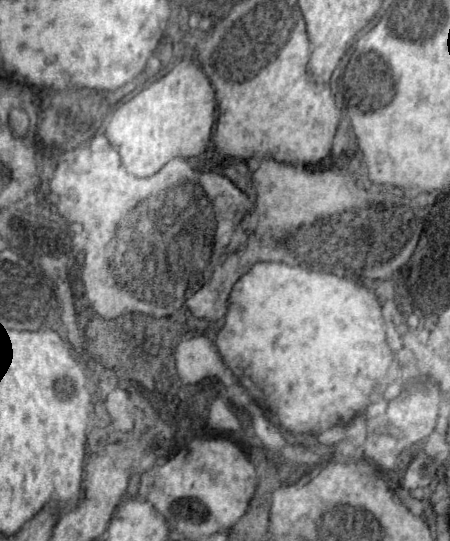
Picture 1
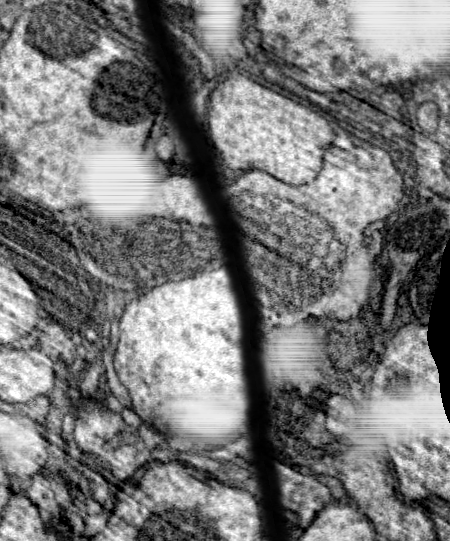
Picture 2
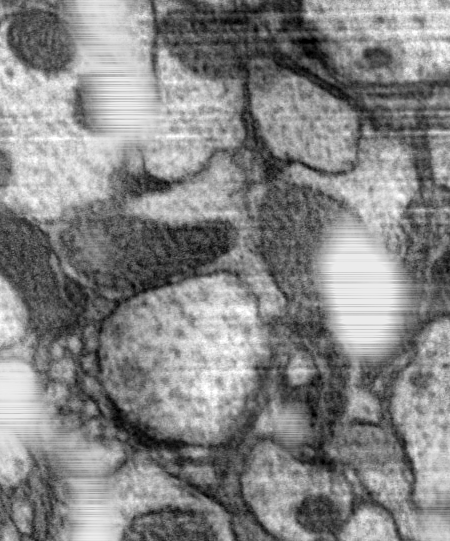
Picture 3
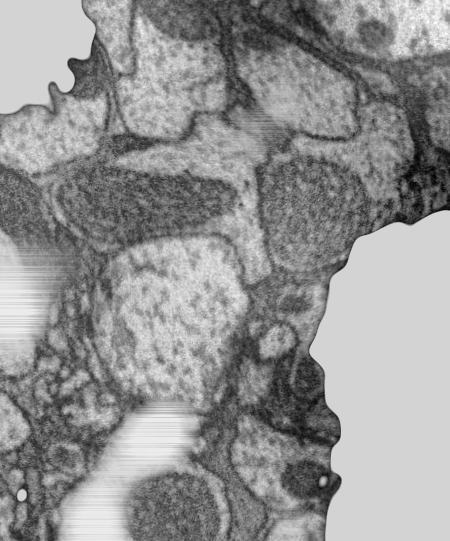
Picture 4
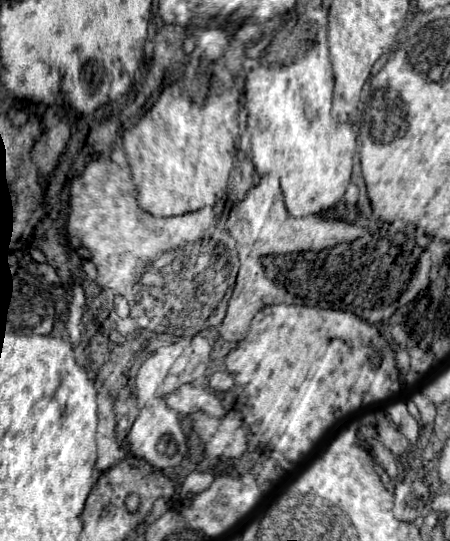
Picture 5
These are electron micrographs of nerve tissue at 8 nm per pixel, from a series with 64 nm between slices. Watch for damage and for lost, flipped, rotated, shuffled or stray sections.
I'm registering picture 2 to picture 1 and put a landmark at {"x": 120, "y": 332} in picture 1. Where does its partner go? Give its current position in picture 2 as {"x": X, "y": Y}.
{"x": 329, "y": 336}

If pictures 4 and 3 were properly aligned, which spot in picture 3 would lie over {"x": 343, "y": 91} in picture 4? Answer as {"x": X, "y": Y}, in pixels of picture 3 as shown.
{"x": 347, "y": 120}

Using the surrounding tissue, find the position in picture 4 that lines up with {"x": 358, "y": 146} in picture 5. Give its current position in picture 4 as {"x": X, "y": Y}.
{"x": 113, "y": 96}

